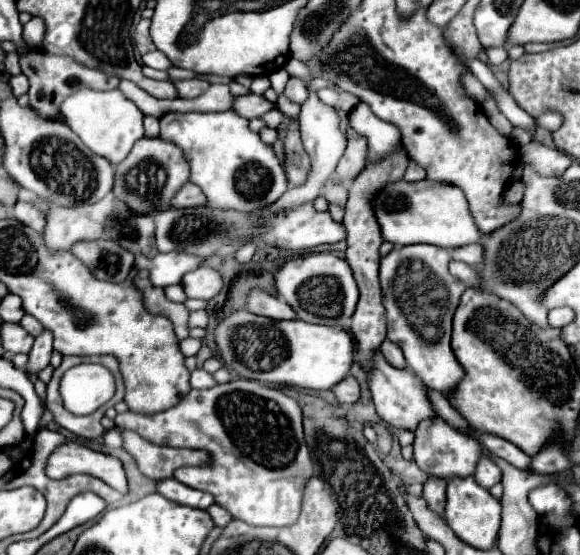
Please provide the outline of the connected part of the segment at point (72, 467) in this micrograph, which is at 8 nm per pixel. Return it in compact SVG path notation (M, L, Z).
M67 441L51 453L47 463L47 475L53 479L63 479L75 473L87 473L87 475L99 477L113 489L121 493L127 491L126 473L122 463L116 457L91 451L85 445Z

